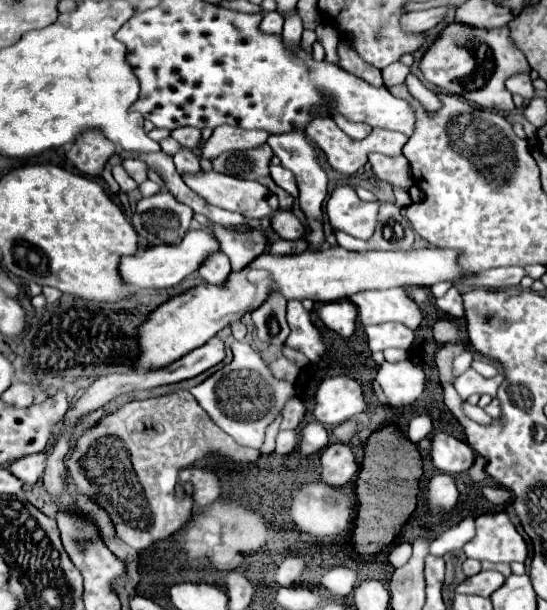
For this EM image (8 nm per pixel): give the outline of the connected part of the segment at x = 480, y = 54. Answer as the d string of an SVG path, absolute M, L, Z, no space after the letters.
M452 23L430 45L420 63L420 71L430 85L444 89L446 93L460 95L482 109L508 113L514 111L514 101L504 81L514 73L526 73L530 69L522 51L512 43L508 27L472 29L466 25Z

